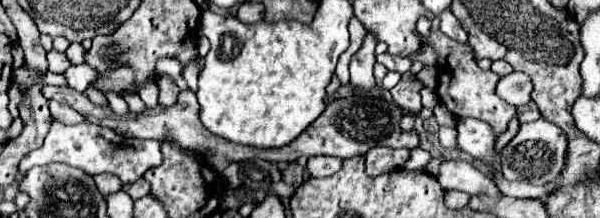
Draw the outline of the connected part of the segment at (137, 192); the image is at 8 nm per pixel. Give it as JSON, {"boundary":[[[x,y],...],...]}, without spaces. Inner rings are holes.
{"boundary":[[[139,178],[137,182],[131,182],[131,184],[123,184],[123,190],[133,198],[133,200],[139,200],[143,196],[149,194],[149,182],[145,178]]]}

